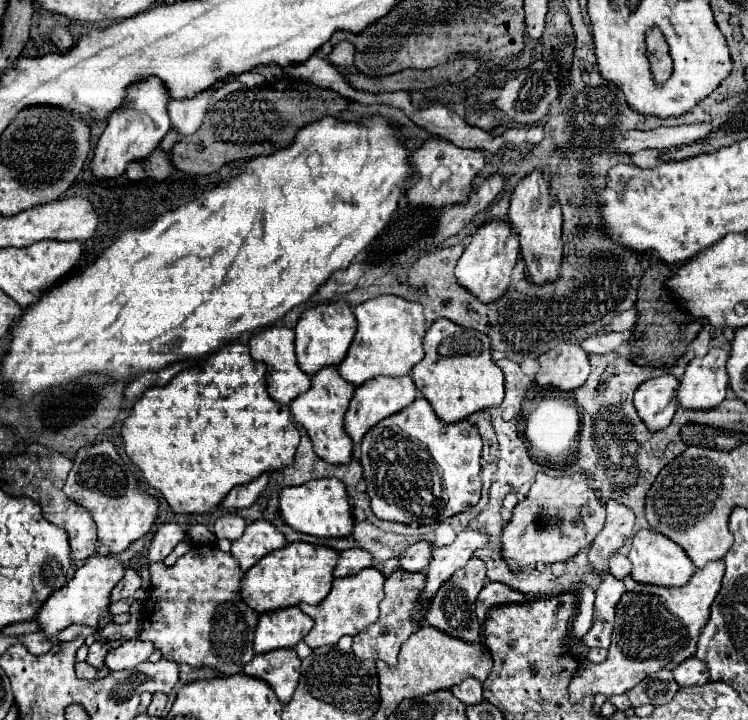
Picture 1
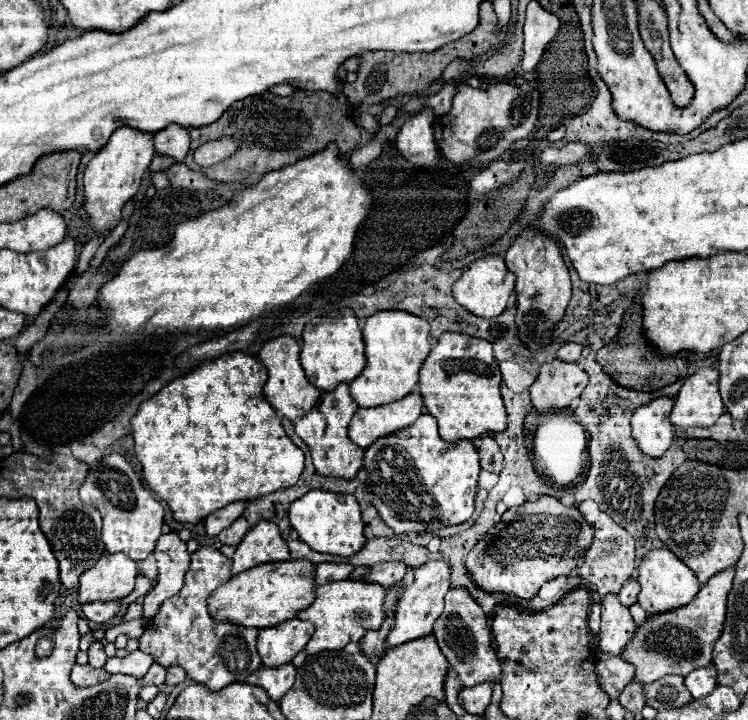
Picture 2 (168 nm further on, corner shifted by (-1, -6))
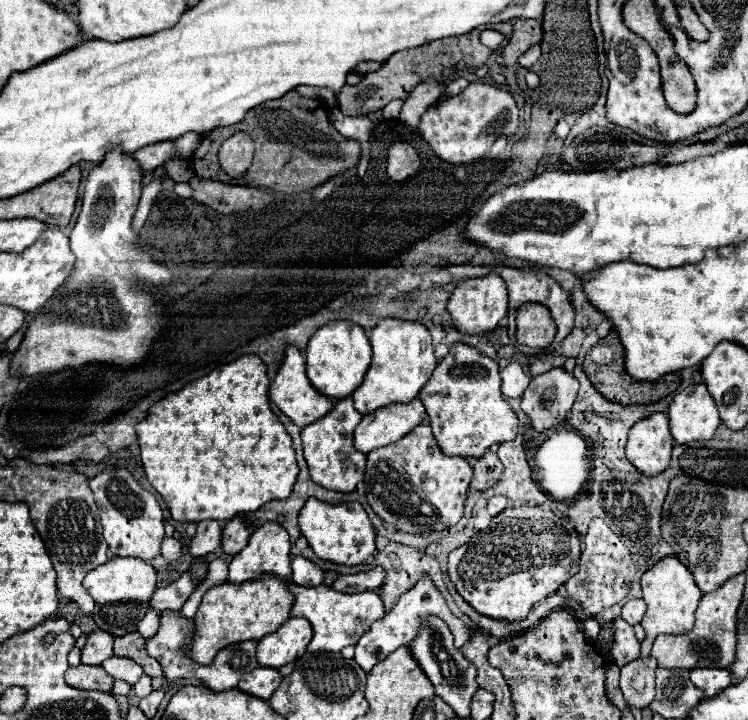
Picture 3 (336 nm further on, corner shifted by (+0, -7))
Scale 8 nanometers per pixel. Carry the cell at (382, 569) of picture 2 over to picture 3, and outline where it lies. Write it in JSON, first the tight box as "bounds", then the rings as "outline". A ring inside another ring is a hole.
{"bounds":[331,566,383,592],"outline":[[[375,566],[365,572],[349,574],[349,576],[339,576],[331,588],[339,592],[365,592],[365,590],[375,590],[383,584],[383,568]]]}

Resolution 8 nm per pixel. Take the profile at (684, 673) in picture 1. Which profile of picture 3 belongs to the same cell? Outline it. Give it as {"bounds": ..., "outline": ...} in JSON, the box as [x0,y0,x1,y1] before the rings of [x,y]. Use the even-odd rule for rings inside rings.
{"bounds":[691,668,731,696],"outline":[[[695,668],[691,670],[691,682],[703,690],[705,696],[715,696],[715,692],[721,692],[731,684],[731,674],[721,668]]]}

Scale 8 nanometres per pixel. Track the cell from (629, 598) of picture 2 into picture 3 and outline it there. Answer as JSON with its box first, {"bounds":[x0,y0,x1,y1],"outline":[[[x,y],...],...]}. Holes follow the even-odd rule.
{"bounds":[621,598,647,626],"outline":[[[639,598],[639,600],[629,600],[629,602],[623,606],[623,610],[621,610],[621,618],[623,618],[627,624],[635,626],[635,624],[639,624],[639,622],[643,620],[645,610],[647,610],[647,606],[645,606],[645,602],[643,602],[641,598]]]}

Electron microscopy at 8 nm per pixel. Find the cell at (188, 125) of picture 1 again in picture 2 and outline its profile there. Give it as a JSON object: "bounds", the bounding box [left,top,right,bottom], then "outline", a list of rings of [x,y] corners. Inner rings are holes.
{"bounds":[154,123,190,161],"outline":[[[176,123],[168,125],[164,131],[158,131],[154,135],[154,147],[156,153],[170,155],[176,161],[184,161],[188,149],[190,149],[190,133],[186,127],[180,127]]]}

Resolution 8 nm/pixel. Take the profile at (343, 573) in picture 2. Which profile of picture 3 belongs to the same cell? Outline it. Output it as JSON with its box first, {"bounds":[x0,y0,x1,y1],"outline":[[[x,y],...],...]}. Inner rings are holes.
{"bounds":[291,556,323,586],"outline":[[[295,556],[291,566],[293,566],[291,580],[295,584],[299,584],[299,586],[319,586],[323,582],[323,570],[317,564],[313,564],[311,560],[307,560],[303,556]]]}

